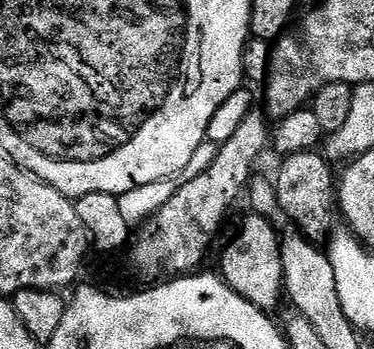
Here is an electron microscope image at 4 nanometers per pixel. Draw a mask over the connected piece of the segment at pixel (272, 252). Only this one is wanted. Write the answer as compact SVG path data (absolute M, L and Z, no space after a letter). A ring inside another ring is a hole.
M248 215L241 221L237 234L225 245L221 253L220 276L247 303L256 309L274 311L281 305L286 292L281 254L281 234L274 229L267 217Z

